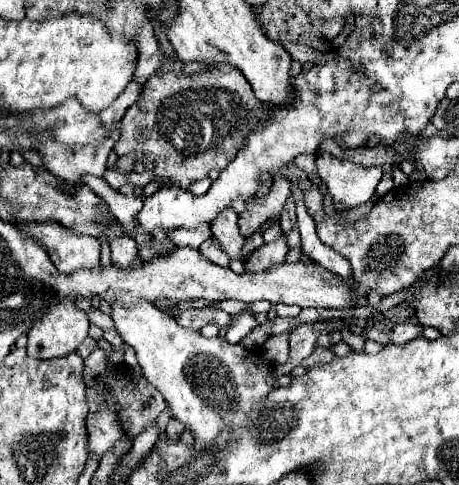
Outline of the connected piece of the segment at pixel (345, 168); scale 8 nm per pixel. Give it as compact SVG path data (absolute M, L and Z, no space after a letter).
M333 155L317 157L319 177L325 181L333 201L345 207L367 203L381 181L381 167L361 167L353 161L343 161Z

